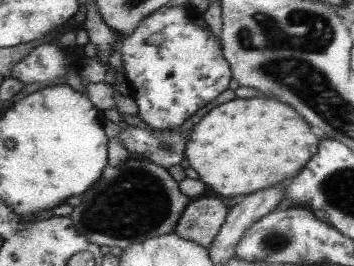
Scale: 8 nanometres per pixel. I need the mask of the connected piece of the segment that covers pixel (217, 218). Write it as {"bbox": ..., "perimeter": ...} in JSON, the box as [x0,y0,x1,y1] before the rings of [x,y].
{"bbox":[175,198,227,248],"perimeter":[[[203,198],[191,200],[189,206],[183,211],[182,218],[175,227],[177,236],[185,240],[209,248],[219,234],[223,223],[226,222],[227,202],[217,198]]]}

